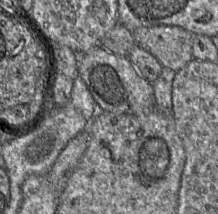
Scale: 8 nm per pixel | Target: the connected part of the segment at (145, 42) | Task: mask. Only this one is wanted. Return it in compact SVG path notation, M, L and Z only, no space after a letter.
M139 27L132 35L136 45L152 54L163 68L178 72L193 59L194 35L181 27Z

